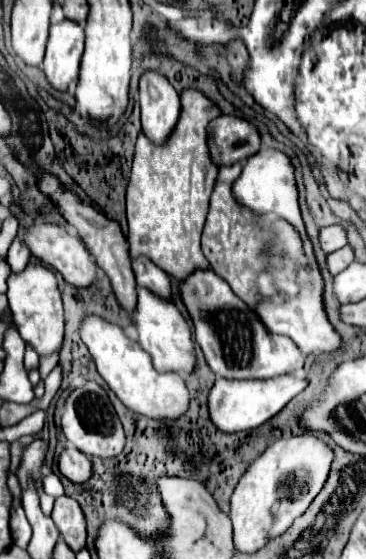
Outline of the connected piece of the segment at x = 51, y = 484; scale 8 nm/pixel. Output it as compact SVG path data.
M50 473L50 475L44 479L44 489L46 489L46 493L52 495L52 497L60 497L60 495L64 495L62 482L58 475L54 475L54 473Z

